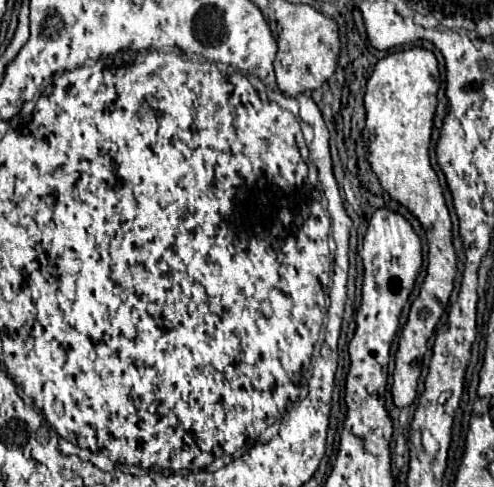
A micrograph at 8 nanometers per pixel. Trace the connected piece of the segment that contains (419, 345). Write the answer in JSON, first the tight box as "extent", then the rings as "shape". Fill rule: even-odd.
{"extent":[365,47,457,407],"shape":[[[413,47],[413,49],[405,49],[405,51],[397,51],[391,53],[389,57],[381,59],[373,71],[373,75],[367,81],[367,89],[365,89],[365,111],[367,111],[367,123],[365,123],[365,137],[369,143],[369,163],[373,167],[373,171],[377,173],[383,189],[389,191],[389,195],[399,201],[401,205],[405,205],[423,225],[425,235],[427,235],[427,243],[429,243],[429,263],[427,263],[427,277],[421,285],[421,293],[415,299],[415,303],[411,305],[409,311],[409,319],[403,327],[401,339],[399,339],[399,349],[397,349],[397,357],[395,357],[395,373],[393,373],[393,401],[395,405],[401,407],[409,407],[415,397],[417,397],[417,381],[419,381],[419,367],[413,367],[411,361],[421,361],[425,351],[427,351],[427,341],[431,339],[435,325],[439,321],[439,317],[443,315],[443,305],[449,301],[449,295],[453,291],[453,281],[455,281],[455,273],[457,273],[457,253],[453,247],[453,225],[451,225],[451,217],[445,205],[445,195],[439,183],[439,177],[435,173],[435,169],[431,167],[431,159],[429,159],[429,143],[431,143],[431,129],[433,129],[433,117],[435,117],[435,107],[437,107],[437,91],[439,91],[439,63],[437,57],[433,55],[433,51],[429,49],[421,49],[421,47]]]}

